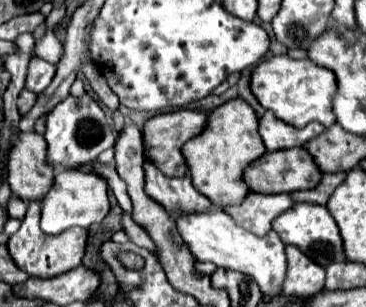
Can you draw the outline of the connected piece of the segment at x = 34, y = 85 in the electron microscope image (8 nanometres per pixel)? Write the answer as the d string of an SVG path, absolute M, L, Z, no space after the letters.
M33 57L29 61L29 73L27 73L25 87L33 93L41 93L47 89L47 85L51 83L53 77L55 77L55 65L51 65L39 57Z

